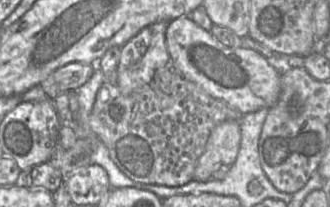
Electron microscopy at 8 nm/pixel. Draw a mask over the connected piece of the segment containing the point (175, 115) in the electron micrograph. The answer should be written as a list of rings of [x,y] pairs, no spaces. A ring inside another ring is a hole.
[[[174,70],[171,92],[164,94],[145,85],[129,95],[123,95],[116,85],[104,82],[97,92],[89,118],[93,135],[107,147],[109,156],[118,168],[134,181],[168,187],[178,187],[194,180],[198,159],[203,154],[211,131],[227,120],[240,121],[243,114],[224,101],[201,90]]]

